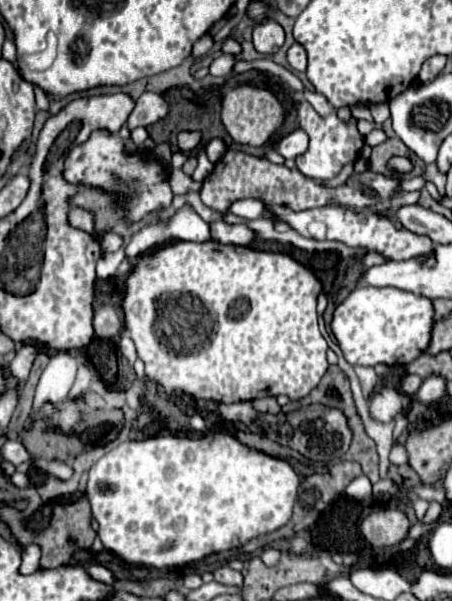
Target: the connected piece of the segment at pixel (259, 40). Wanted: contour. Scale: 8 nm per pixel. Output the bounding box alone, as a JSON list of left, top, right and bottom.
[252,20,284,54]

